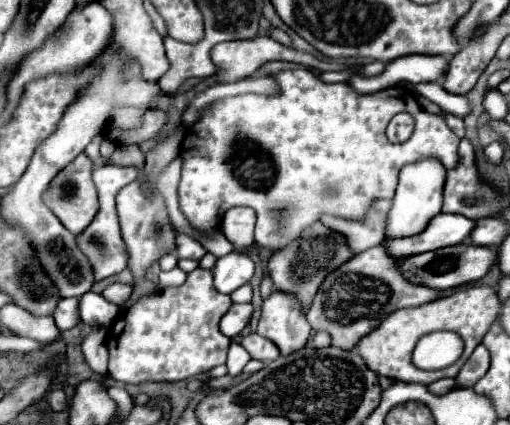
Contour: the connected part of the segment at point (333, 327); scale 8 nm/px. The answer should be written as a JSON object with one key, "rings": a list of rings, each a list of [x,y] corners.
{"rings":[[[379,244],[353,256],[347,264],[331,272],[321,284],[307,314],[307,322],[311,324],[311,328],[315,332],[327,332],[331,336],[331,346],[353,350],[363,336],[367,336],[383,322],[381,314],[383,318],[387,318],[397,308],[413,308],[435,302],[435,298],[439,298],[439,290],[407,284],[407,280],[403,280],[403,276],[395,272],[395,260],[405,260],[405,256],[391,256],[387,254],[385,246]]]}

